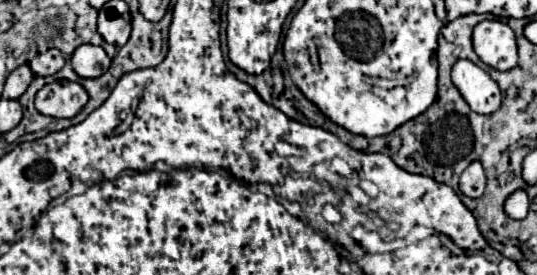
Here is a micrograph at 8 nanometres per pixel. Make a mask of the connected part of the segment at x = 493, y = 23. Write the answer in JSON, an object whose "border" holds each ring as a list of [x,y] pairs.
{"border":[[[483,20],[475,26],[473,46],[477,56],[495,70],[503,72],[517,66],[515,34],[499,20]]]}

